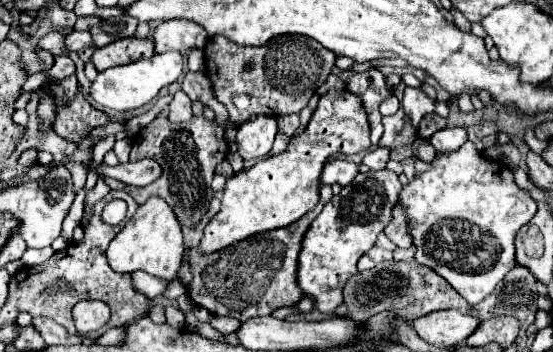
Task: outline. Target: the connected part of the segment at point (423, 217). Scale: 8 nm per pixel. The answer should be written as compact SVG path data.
M471 141L461 149L433 159L433 167L407 183L399 195L417 247L415 259L435 269L453 289L477 305L515 265L513 237L537 213L537 201L521 191L509 167L485 159Z

